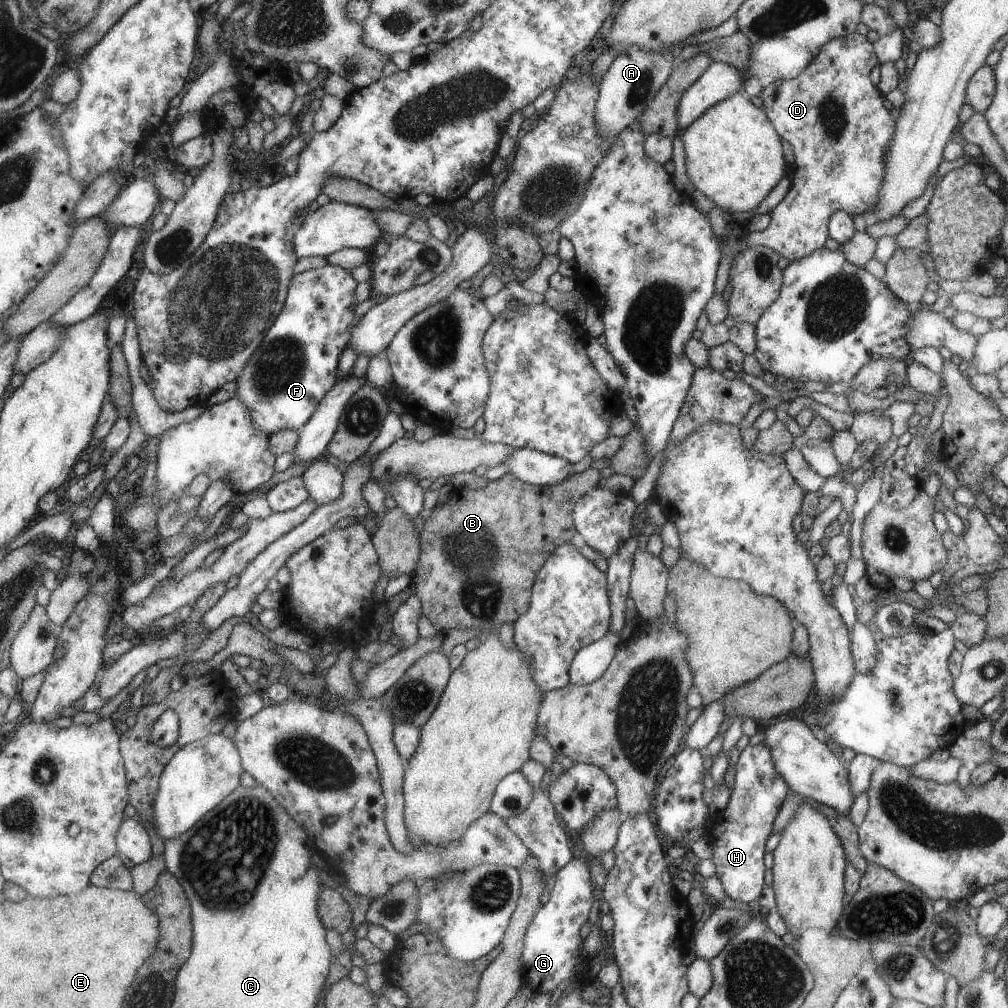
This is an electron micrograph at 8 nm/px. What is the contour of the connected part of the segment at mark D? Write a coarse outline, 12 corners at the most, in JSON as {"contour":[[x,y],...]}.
{"contour":[[825,43],[759,100],[793,148],[788,190],[741,246],[823,247],[869,218],[893,118],[873,43]]}

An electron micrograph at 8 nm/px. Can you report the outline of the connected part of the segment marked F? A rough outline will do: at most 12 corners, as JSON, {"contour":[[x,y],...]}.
{"contour":[[325,263],[288,298],[236,378],[269,437],[331,390],[357,284]]}

